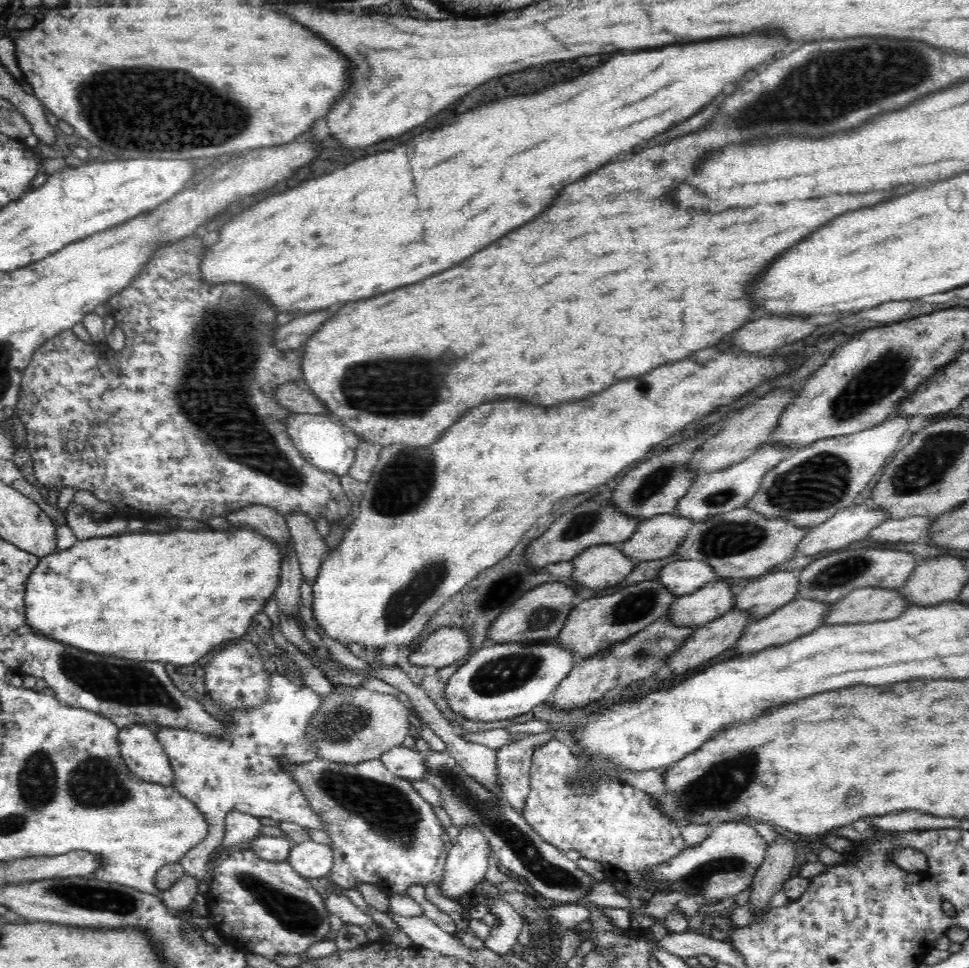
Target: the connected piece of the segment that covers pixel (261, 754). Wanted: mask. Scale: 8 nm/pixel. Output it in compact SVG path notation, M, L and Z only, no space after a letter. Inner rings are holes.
M272 674L269 676L270 691L267 701L253 709L234 709L227 712L230 720L223 720L225 733L221 737L210 737L204 733L188 729L160 726L155 733L158 742L164 747L168 755L170 767L174 771L173 788L178 794L189 798L197 809L204 815L209 829L204 840L201 840L193 849L186 852L179 862L188 875L196 878L199 882L208 878L210 874L209 859L213 851L216 851L222 844L225 837L226 826L225 816L232 810L252 814L258 818L272 818L279 822L294 822L303 827L324 830L325 826L321 818L310 808L305 794L302 794L301 786L294 777L287 772L278 758L285 758L291 764L302 765L317 758L317 752L313 748L313 738L305 734L309 727L313 714L321 705L321 696L311 688L304 685L298 686L296 682Z

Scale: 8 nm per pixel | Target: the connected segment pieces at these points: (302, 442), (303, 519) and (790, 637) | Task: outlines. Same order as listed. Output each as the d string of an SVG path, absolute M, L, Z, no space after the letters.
M293 413L286 418L286 432L300 454L314 466L337 474L339 477L348 474L355 461L355 452L360 444L359 436L348 428L340 419L330 415Z
M290 513L285 520L305 581L312 585L316 576L320 574L323 561L329 554L324 538L319 534L315 520L307 514Z
M810 598L792 600L792 602L774 610L768 616L746 626L746 630L742 632L742 637L732 647L735 650L735 655L756 654L760 650L769 649L770 646L784 646L784 644L800 638L800 636L817 630L824 625L825 614L832 605L833 603L826 604Z

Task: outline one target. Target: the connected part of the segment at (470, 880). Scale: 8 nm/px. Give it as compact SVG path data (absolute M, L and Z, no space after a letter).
M466 825L459 830L456 844L449 847L440 891L452 900L458 900L468 893L488 870L488 858L492 851L488 847L488 839L478 829Z

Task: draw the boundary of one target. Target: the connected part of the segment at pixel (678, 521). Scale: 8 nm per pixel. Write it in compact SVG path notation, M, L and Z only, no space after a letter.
M678 512L645 519L641 522L641 525L638 526L638 530L634 531L634 534L630 538L627 538L619 544L619 547L622 550L622 554L626 555L630 561L636 561L636 564L661 560L671 556L680 548L681 542L694 524L696 523L680 517Z

